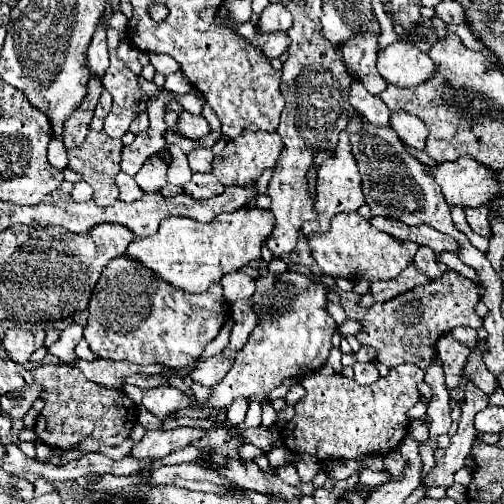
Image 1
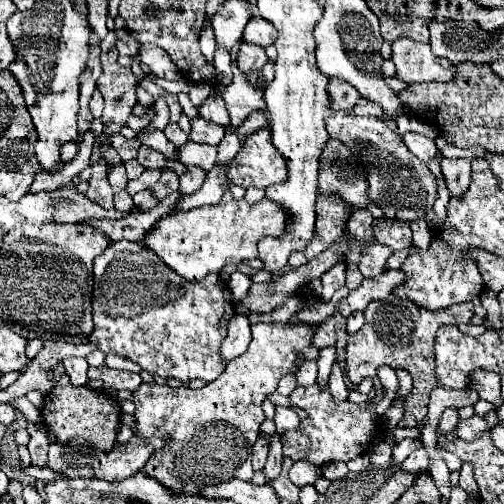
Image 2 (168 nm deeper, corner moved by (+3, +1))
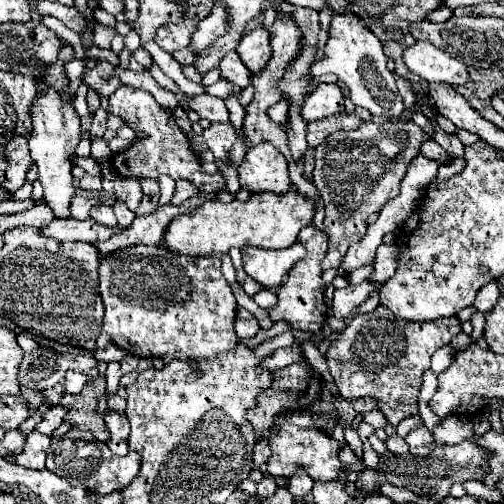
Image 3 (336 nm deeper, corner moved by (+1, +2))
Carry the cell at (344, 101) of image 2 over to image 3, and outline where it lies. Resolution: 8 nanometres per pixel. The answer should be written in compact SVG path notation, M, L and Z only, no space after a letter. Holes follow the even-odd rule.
M320 84L308 100L304 100L304 108L300 108L300 116L304 120L320 120L338 114L344 108L344 94L336 84Z

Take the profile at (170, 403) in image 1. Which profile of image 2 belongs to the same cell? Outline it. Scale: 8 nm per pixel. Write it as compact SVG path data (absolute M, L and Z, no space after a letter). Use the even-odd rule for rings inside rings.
M256 323L252 325L252 343L246 353L232 359L222 375L202 389L170 387L158 383L142 383L134 393L136 429L142 437L168 437L170 443L148 459L144 473L158 479L178 493L198 495L202 485L222 483L230 479L252 481L254 469L250 451L260 433L266 415L262 401L276 391L278 381L292 371L298 355L308 361L320 357L320 349L312 343L312 323Z

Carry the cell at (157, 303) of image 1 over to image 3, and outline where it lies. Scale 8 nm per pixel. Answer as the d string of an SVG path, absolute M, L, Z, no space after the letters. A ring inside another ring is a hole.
M132 246L116 252L114 256L100 262L100 296L106 306L104 332L112 336L128 354L140 358L160 358L172 352L180 352L188 358L214 358L226 354L238 344L234 332L236 298L230 284L220 272L220 256L180 256L166 248L152 246Z

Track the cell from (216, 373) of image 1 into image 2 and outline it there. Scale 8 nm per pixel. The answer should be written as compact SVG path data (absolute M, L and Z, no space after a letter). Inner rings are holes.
M236 313L236 317L232 317L232 321L228 323L228 335L220 347L220 355L224 359L224 363L232 361L234 357L242 355L248 349L250 343L250 321L248 317Z

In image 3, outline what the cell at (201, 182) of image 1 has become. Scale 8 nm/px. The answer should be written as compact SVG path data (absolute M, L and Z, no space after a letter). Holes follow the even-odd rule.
M92 218L86 220L52 220L50 226L44 226L38 230L40 234L48 238L56 238L59 241L94 242L94 240L106 240L112 236L112 232L120 232L120 228L106 228L96 224Z

